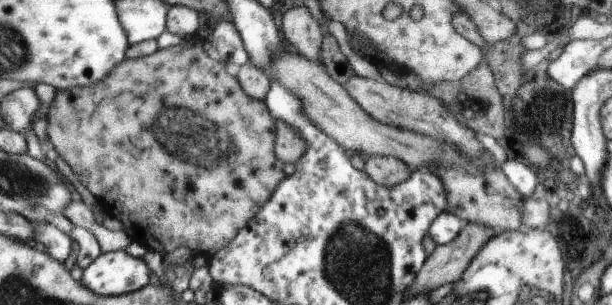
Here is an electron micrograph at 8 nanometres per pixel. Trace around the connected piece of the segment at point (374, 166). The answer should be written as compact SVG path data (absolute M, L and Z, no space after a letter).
M371 156L364 160L363 171L381 186L400 185L411 176L411 168L393 156Z

